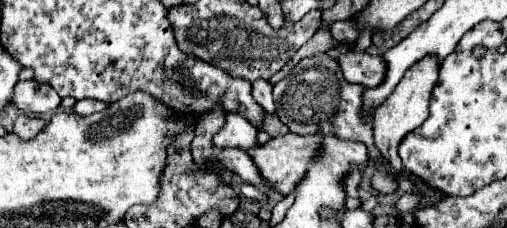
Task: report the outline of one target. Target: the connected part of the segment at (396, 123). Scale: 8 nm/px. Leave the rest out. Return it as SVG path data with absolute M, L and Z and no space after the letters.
M436 57L420 59L416 65L412 65L412 69L408 69L408 73L404 73L396 89L390 93L390 97L384 99L384 105L378 105L374 111L374 143L390 163L388 167L378 167L376 175L372 177L372 187L380 193L390 193L396 189L396 177L398 177L396 173L402 171L398 145L406 133L414 131L428 117L428 103L430 103L432 87L438 77L438 69L440 69L440 63L436 61Z

